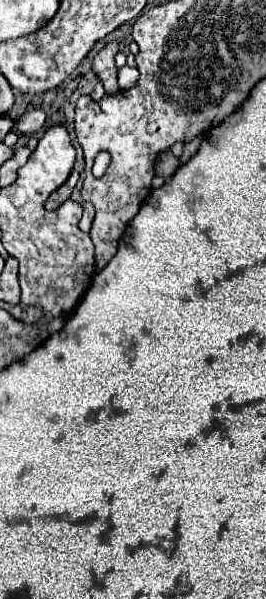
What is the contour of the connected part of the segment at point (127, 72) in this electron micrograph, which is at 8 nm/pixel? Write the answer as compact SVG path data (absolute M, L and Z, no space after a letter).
M125 65L125 67L119 69L119 87L121 87L123 91L131 89L133 85L137 85L137 79L139 79L139 71L137 71L135 67Z

